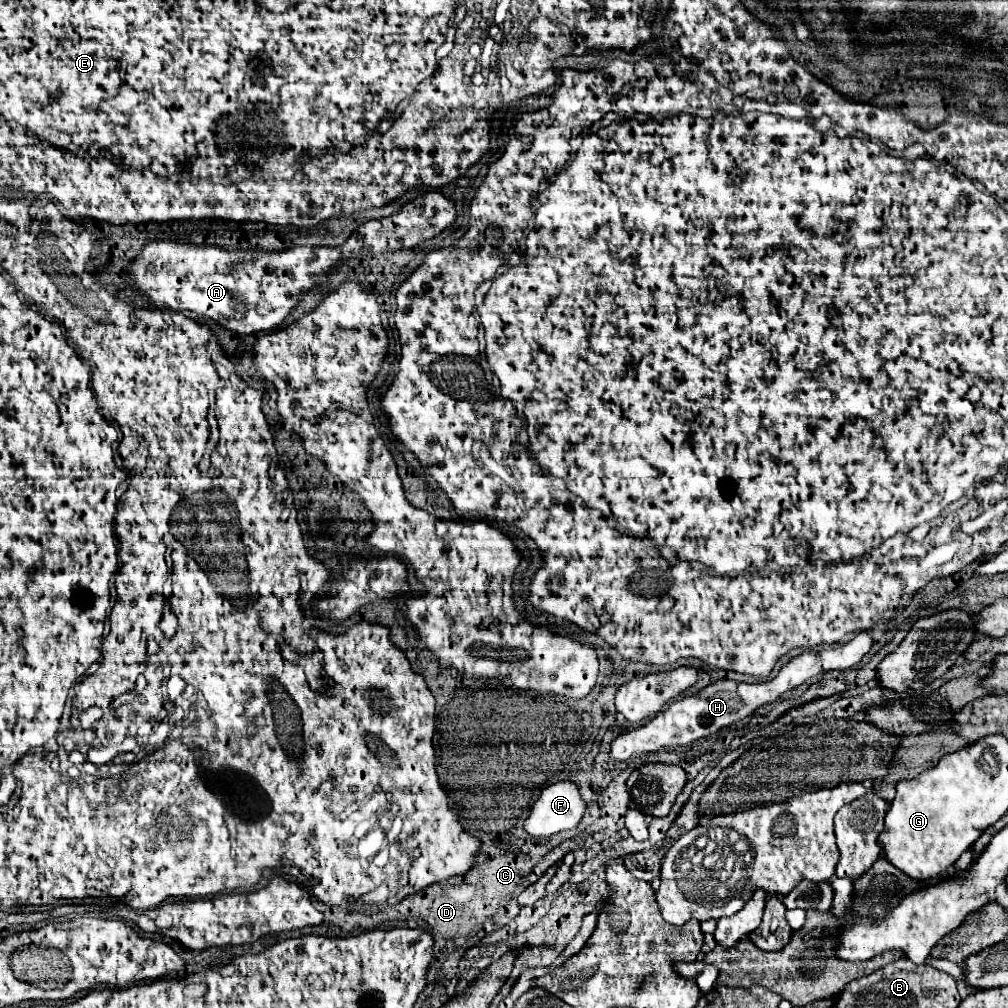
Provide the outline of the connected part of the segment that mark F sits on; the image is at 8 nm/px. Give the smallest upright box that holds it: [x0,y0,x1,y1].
[525,780,587,838]

